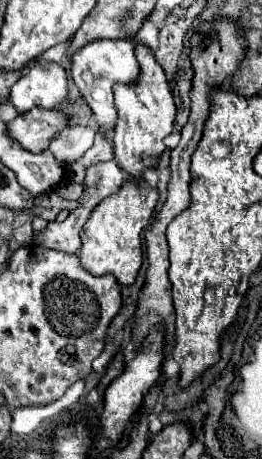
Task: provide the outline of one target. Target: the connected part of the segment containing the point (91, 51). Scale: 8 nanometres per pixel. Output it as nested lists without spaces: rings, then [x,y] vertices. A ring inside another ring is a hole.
[[[98,39],[90,45],[82,47],[72,57],[72,79],[76,81],[76,87],[88,101],[88,105],[94,111],[94,119],[102,129],[113,131],[117,119],[117,110],[114,107],[114,85],[136,85],[140,77],[140,65],[136,59],[134,43],[128,39]]]

